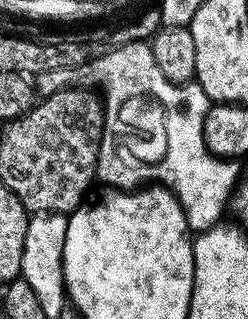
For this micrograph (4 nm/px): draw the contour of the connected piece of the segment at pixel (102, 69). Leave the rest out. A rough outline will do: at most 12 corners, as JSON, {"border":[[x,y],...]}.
{"border":[[130,41],[84,67],[40,72],[36,90],[99,89],[113,113],[119,101],[149,91],[155,69],[148,42]]}

